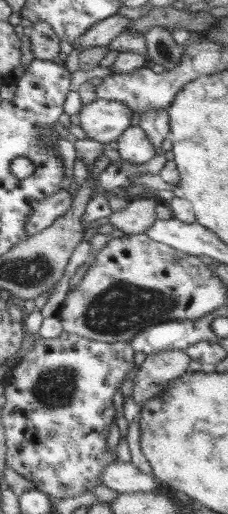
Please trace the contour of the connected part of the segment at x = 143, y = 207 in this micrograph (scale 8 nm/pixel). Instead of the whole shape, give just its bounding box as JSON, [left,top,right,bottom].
[110,197,159,235]

